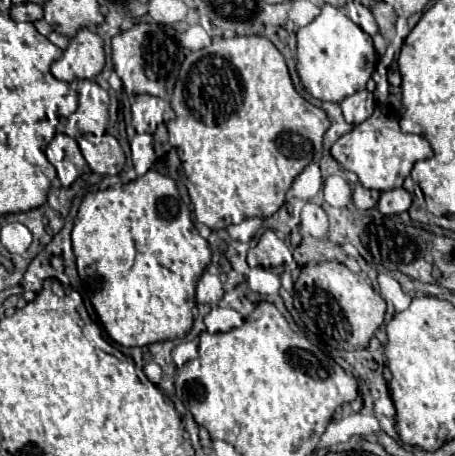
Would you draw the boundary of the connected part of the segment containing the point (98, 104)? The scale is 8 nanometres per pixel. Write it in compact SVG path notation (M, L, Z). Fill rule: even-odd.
M78 81L78 109L68 117L61 117L56 127L57 132L64 133L70 137L76 138L84 133L92 133L96 137L102 137L106 133L108 125L108 93L96 83L96 81Z

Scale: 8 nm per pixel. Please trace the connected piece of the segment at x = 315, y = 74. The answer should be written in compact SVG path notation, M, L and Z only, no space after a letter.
M324 5L322 13L306 27L298 29L298 75L306 91L320 101L342 101L360 89L366 89L372 77L378 53L372 45L372 37L352 23L344 11Z

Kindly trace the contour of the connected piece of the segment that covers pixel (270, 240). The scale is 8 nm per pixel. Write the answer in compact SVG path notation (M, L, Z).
M266 230L258 244L247 254L247 263L250 267L269 268L282 265L294 269L292 261L294 258L290 244L278 238L273 230Z

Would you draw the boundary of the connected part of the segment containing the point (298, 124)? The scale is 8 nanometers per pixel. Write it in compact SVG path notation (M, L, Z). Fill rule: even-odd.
M242 35L242 37L232 37L232 39L224 39L224 37L214 37L212 43L200 51L194 51L194 53L188 53L186 59L182 61L182 67L180 67L180 75L178 75L178 81L176 81L176 87L174 87L174 93L172 93L172 109L176 113L176 119L174 121L168 121L166 127L168 127L168 133L170 133L170 143L176 147L178 151L178 157L182 161L182 167L184 167L184 173L186 173L186 187L188 187L188 193L190 193L190 199L194 203L194 213L196 213L196 221L198 223L204 223L208 225L212 231L216 229L226 229L228 225L239 224L244 219L252 219L252 217L270 217L274 215L282 205L284 205L284 197L286 197L286 191L290 189L292 181L296 179L296 175L312 163L314 159L314 147L320 145L326 129L330 127L330 121L328 121L328 115L326 111L314 107L312 103L308 103L304 97L298 95L298 91L294 89L292 81L290 81L290 75L288 75L288 67L286 67L286 61L282 57L282 53L268 41L268 39L262 39L260 35Z

